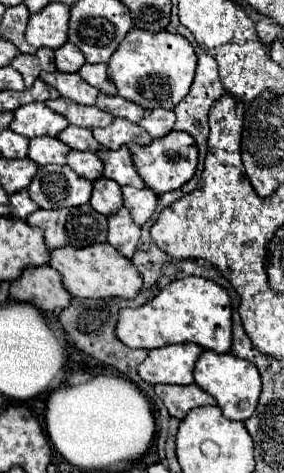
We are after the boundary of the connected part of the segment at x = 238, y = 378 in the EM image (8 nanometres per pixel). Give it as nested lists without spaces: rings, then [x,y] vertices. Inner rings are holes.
[[[204,350],[200,354],[200,358],[196,360],[196,368],[194,368],[194,382],[208,392],[210,396],[216,398],[218,406],[222,408],[224,416],[230,420],[248,420],[252,416],[252,412],[256,410],[258,398],[260,398],[260,374],[256,370],[256,366],[248,360],[236,358],[232,354],[216,354],[210,350]]]

